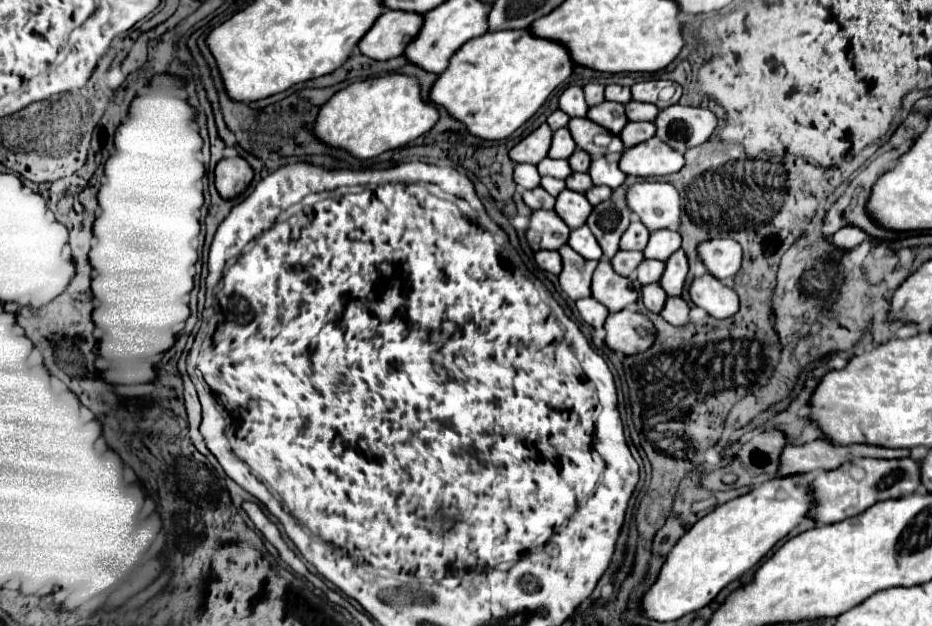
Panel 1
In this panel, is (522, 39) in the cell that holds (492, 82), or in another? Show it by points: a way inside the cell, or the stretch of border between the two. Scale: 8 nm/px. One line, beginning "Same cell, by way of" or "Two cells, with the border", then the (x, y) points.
Same cell, by way of (520, 69)

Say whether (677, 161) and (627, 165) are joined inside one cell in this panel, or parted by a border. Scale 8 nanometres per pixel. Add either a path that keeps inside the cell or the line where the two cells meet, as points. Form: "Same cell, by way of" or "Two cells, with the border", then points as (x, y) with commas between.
Same cell, by way of (669, 158)

